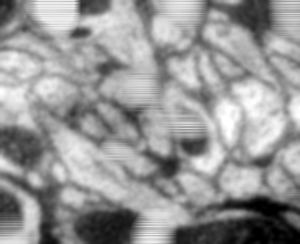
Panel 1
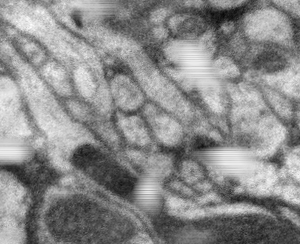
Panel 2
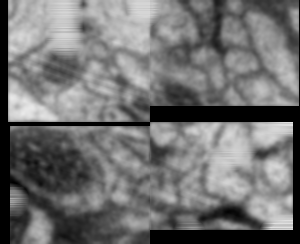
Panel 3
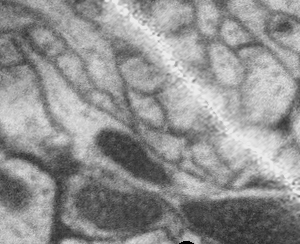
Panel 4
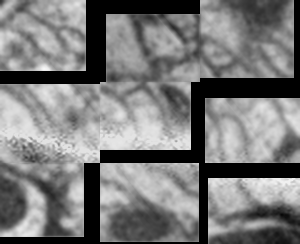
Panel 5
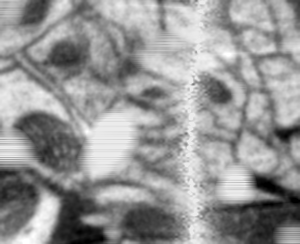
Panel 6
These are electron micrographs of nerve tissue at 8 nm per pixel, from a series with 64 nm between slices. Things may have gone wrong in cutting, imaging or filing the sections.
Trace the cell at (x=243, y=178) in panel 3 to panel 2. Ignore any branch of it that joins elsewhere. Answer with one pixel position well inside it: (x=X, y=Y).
(x=255, y=179)

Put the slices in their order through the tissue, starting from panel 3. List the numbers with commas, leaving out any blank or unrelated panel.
3, 6, 5, 1, 4, 2

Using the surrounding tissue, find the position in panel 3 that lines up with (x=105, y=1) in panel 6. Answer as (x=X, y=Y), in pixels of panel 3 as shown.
(x=101, y=27)

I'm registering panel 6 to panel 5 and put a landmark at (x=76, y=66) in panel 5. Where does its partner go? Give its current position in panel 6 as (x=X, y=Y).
(x=121, y=74)

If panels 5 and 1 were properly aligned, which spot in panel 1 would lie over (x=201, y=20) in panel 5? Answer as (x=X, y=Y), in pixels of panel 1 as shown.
(x=209, y=30)

